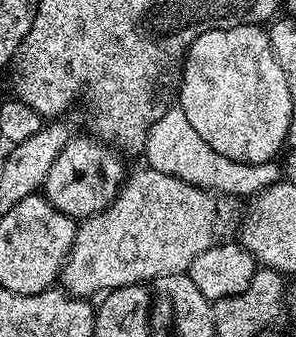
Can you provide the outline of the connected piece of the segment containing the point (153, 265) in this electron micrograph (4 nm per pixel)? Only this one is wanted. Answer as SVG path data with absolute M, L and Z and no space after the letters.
M142 168L124 180L119 193L107 207L78 222L73 247L61 274L62 288L71 296L89 299L117 287L151 283L157 277L188 272L193 259L197 259L201 251L209 251L209 247L220 244L238 230L244 210L236 198L212 193L210 189L199 189L173 175L165 175L165 171Z

